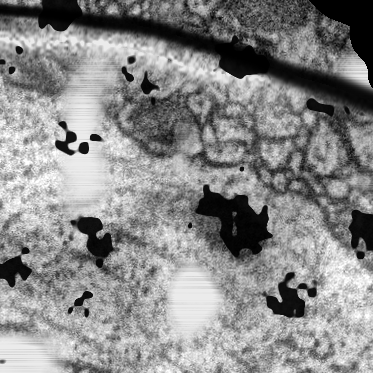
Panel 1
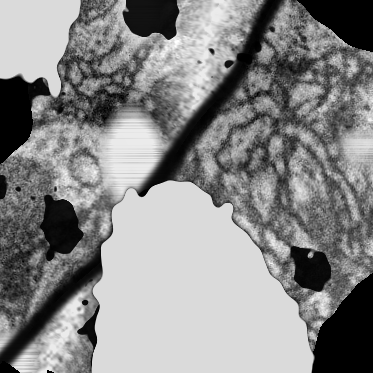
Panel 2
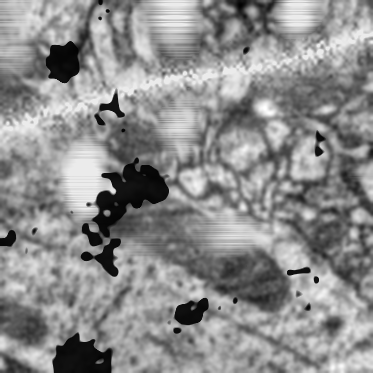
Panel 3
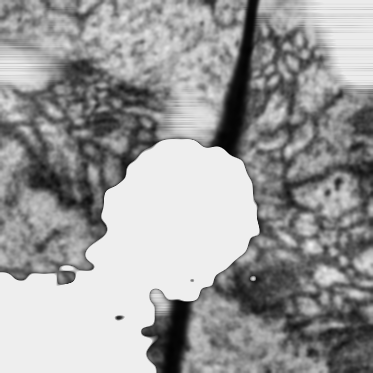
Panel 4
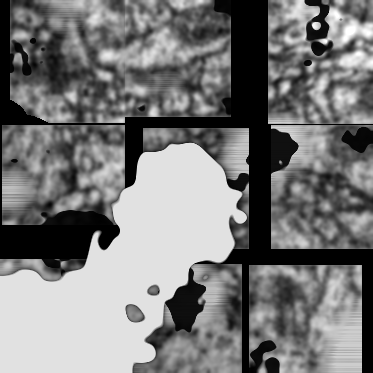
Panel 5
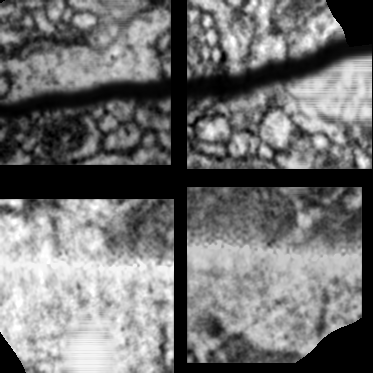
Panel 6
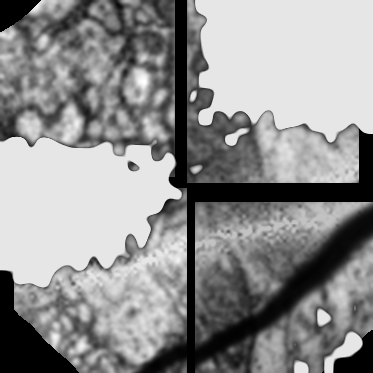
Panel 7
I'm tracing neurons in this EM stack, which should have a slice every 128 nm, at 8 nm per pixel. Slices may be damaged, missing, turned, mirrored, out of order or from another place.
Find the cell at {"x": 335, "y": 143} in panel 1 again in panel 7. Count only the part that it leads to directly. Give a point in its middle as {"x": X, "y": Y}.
{"x": 67, "y": 127}

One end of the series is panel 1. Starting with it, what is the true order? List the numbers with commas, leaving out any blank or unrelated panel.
1, 3, 7, 6, 4, 5, 2

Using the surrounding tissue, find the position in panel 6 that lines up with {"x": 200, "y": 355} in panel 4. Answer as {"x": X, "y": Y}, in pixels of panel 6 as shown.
{"x": 296, "y": 297}

